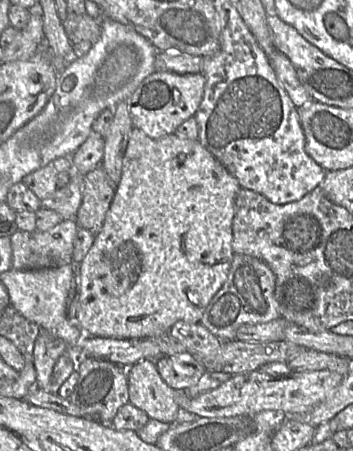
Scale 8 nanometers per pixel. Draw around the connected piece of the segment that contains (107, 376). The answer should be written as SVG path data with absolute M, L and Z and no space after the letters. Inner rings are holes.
M86 358L77 364L78 381L68 398L84 412L86 417L94 418L103 424L110 424L118 410L128 403L128 383L125 368L114 363Z

